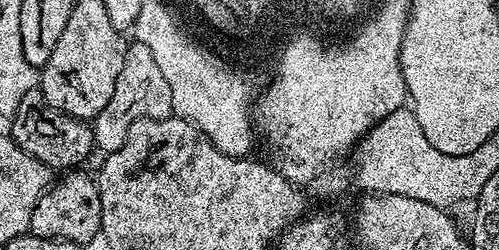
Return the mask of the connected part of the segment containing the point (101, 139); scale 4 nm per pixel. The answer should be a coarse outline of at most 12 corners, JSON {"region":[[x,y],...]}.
{"region":[[128,43],[107,108],[92,119],[102,155],[131,124],[173,114],[171,88],[147,44]]}

